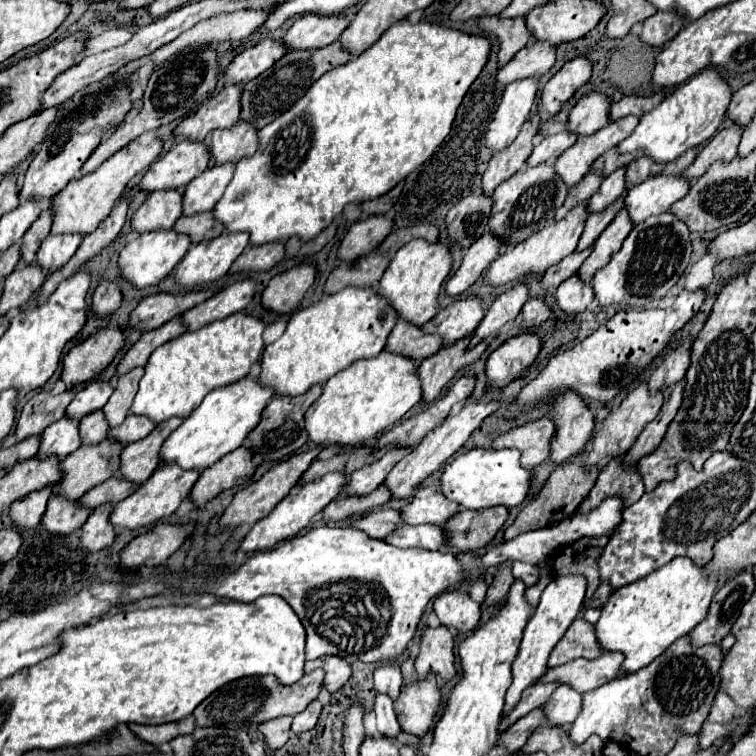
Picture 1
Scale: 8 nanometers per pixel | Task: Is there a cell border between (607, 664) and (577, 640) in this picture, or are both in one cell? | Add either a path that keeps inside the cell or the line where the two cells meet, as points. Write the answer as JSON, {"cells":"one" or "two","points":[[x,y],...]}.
{"cells":"two","points":[[549,668],[559,667],[560,665],[565,665],[570,661],[575,661],[576,659],[581,658],[597,659],[598,657],[601,657],[605,652]]}

